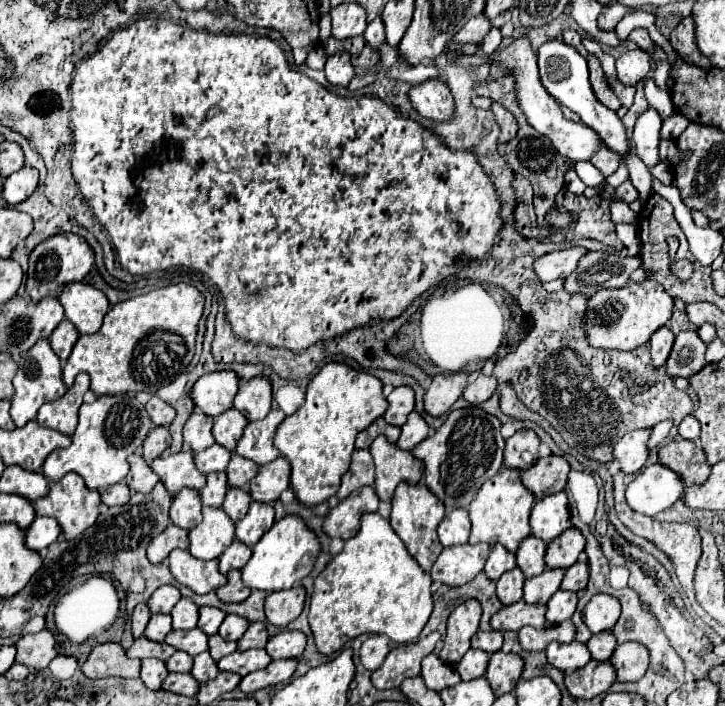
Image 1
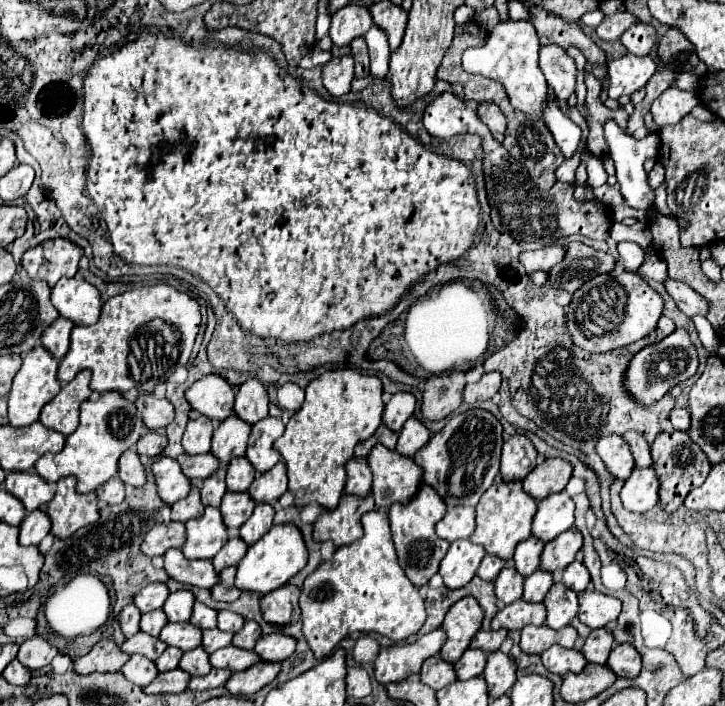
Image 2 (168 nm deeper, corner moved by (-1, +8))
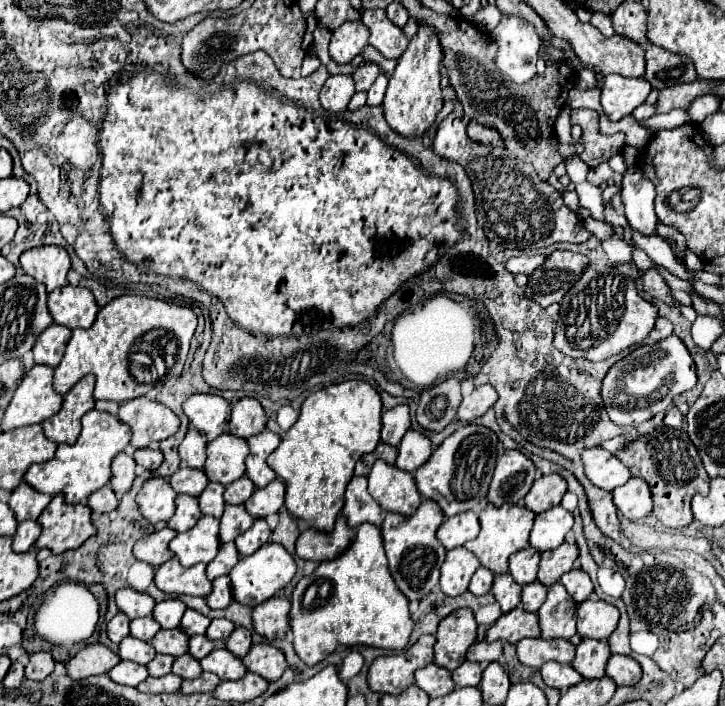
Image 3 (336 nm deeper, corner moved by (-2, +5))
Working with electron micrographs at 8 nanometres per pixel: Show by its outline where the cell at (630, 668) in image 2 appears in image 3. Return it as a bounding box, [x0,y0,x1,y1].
[607,656,641,686]

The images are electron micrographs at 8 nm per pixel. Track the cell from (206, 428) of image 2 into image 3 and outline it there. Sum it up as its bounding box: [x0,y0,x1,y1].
[179,428,207,468]

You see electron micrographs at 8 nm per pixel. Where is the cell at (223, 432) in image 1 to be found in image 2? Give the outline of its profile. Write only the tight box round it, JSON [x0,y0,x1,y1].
[210,415,250,465]

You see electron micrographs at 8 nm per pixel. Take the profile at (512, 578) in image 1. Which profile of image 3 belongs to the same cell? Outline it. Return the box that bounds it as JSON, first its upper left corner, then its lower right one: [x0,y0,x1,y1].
[491,574,521,612]

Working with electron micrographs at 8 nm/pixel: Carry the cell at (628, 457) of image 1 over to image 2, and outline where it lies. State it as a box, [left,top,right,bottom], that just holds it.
[596,435,634,481]

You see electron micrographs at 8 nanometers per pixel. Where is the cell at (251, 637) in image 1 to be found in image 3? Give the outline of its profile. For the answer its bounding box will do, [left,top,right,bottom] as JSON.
[227,628,251,658]

